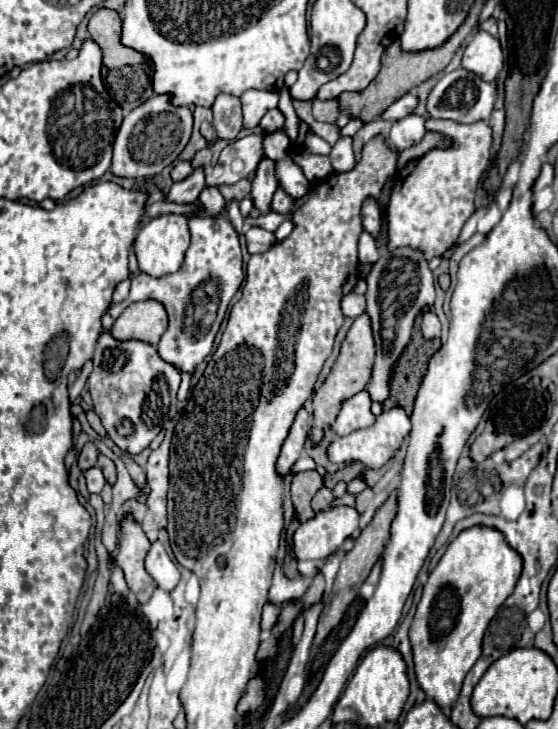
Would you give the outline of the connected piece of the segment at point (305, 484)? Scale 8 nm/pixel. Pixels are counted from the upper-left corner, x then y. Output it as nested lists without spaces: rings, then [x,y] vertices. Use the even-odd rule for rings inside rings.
[[[302,471],[292,477],[292,503],[294,503],[296,517],[300,523],[304,523],[304,521],[312,519],[312,515],[316,515],[310,507],[310,501],[322,485],[324,485],[322,477],[316,471]]]

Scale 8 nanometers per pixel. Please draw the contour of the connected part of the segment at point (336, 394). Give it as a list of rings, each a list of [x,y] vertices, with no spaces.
[[[362,313],[354,325],[350,327],[340,355],[332,367],[332,373],[326,377],[324,385],[314,393],[314,413],[312,413],[312,431],[310,431],[310,441],[316,447],[322,439],[324,439],[324,429],[330,427],[336,421],[336,415],[340,413],[340,407],[346,399],[350,399],[352,395],[364,391],[366,383],[370,381],[370,371],[374,365],[374,339],[372,339],[372,327],[370,327],[370,319],[366,313]]]

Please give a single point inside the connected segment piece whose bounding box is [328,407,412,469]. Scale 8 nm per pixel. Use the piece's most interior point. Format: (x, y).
(374, 446)

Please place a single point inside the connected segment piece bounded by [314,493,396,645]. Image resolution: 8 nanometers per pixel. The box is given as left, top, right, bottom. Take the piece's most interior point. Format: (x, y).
(358, 562)

